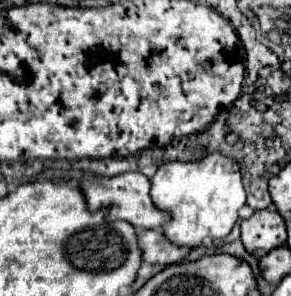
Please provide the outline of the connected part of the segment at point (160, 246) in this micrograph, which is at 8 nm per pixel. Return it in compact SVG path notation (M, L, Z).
M137 231L139 235L139 249L143 251L143 261L151 265L173 265L185 259L189 253L187 247L177 247L167 241L161 231Z

